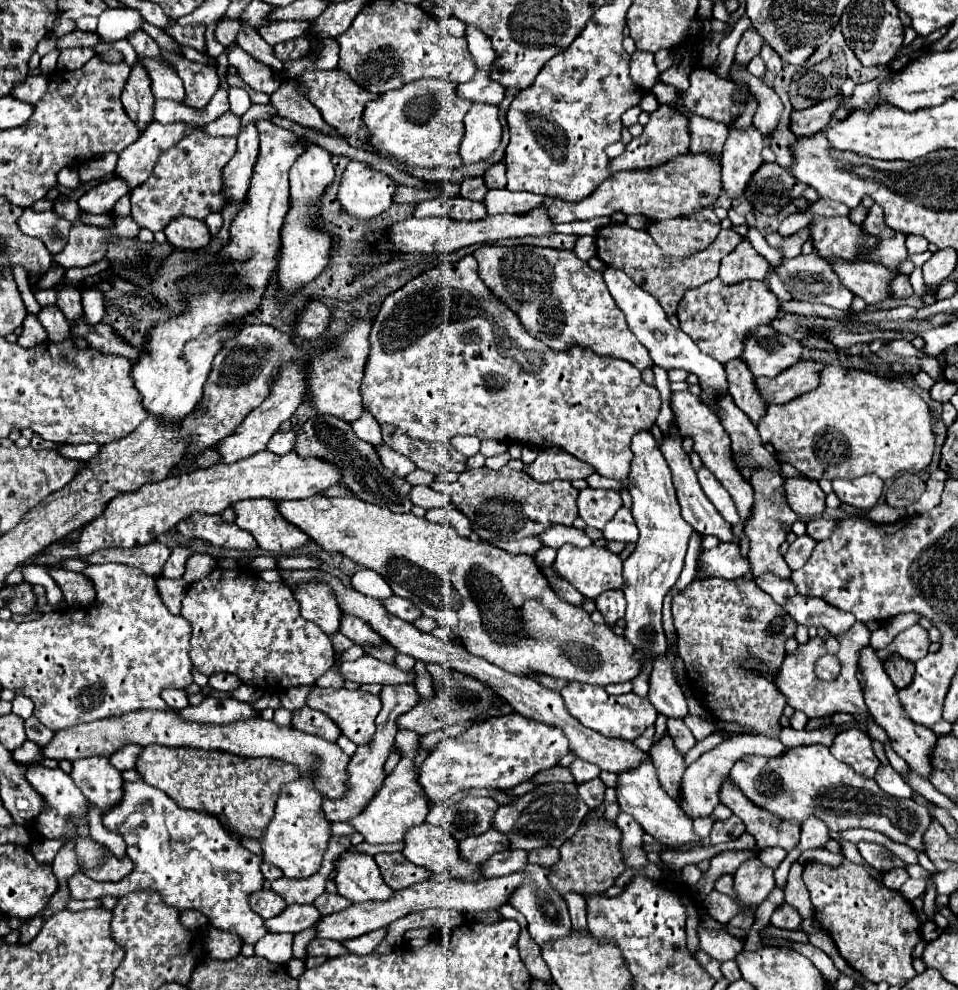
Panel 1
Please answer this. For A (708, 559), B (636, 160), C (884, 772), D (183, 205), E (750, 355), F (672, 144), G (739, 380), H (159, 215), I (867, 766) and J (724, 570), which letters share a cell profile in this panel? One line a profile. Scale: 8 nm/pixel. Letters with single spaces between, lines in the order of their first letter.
A J
B F
C
D H
E
G
I

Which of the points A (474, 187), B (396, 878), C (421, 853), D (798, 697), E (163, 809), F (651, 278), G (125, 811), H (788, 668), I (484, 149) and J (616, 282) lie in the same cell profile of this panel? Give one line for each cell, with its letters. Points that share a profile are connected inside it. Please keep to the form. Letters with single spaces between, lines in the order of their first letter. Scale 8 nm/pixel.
A
B
C
D H
E G
F
I
J

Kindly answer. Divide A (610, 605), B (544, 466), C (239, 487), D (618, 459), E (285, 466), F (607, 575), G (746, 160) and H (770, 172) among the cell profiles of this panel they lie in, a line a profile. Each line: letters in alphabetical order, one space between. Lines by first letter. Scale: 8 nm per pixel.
A
B
C E
D
F
G
H

